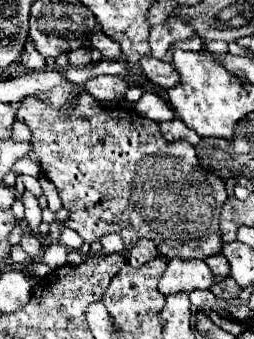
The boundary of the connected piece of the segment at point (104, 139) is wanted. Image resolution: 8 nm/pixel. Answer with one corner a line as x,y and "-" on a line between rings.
88,94
80,96
72,116
48,108
34,96
28,96
20,102
16,116
32,130
32,144
40,158
42,174
56,184
62,208
70,212
68,220
64,222
66,228
78,232
86,244
98,242
108,232
116,232
124,240
126,250
130,250
136,240
148,238
156,244
158,254
168,260
204,260
222,250
218,214
228,194
222,178
200,168
192,144
168,144
154,120
144,116
140,118
132,108
126,106
102,108
96,104
96,98

